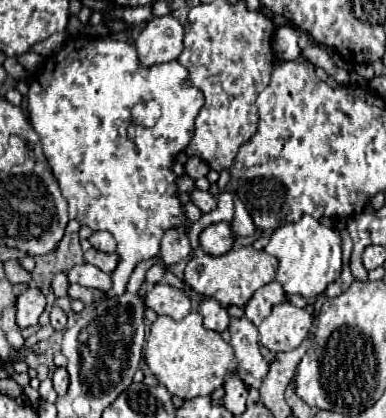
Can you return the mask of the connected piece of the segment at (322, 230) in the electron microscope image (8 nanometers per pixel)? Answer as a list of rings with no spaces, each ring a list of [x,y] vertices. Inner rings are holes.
[[[302,216],[302,220],[296,224],[286,224],[276,228],[264,250],[278,258],[276,282],[280,282],[280,286],[288,294],[300,294],[304,298],[312,298],[322,294],[328,284],[340,278],[342,270],[340,234],[332,228],[326,228],[312,216]]]

